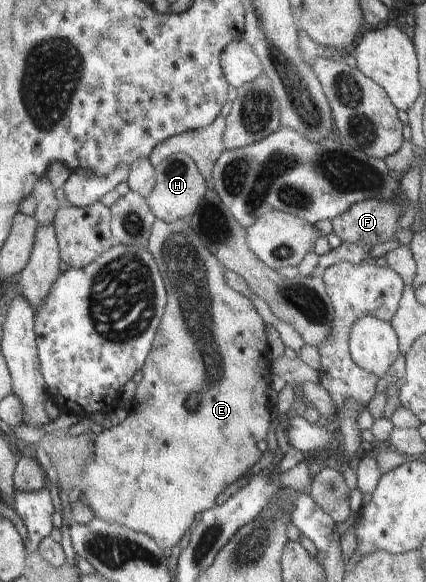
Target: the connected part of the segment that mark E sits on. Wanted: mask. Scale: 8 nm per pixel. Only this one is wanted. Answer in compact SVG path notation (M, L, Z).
M158 218L154 219L147 249L156 258L166 290L168 290L168 306L164 312L164 318L160 322L154 336L154 342L150 354L142 368L142 380L137 384L134 402L127 418L110 429L103 429L95 439L93 457L86 461L81 472L82 499L90 506L92 512L98 518L106 522L116 522L120 526L126 526L130 530L146 534L161 548L172 548L180 542L180 539L190 528L198 514L214 508L216 498L231 484L243 477L256 462L262 458L263 452L256 447L258 440L266 440L272 419L270 418L272 402L266 396L270 388L271 373L270 350L267 345L266 325L253 302L242 294L234 291L224 278L224 268L220 267L219 260L214 256L198 238L198 235L190 228L189 218L180 218L176 222L168 223Z

